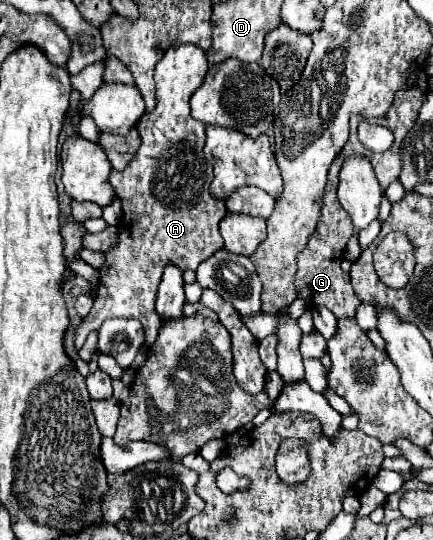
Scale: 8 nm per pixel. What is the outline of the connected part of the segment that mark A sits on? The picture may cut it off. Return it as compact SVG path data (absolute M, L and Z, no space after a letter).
M181 44L163 54L163 58L155 66L155 84L157 84L157 106L151 114L145 114L137 124L141 134L141 148L137 150L133 162L121 172L111 170L109 182L115 188L117 196L123 202L123 218L117 226L119 242L113 250L109 250L105 266L99 268L99 290L95 296L93 310L83 324L75 330L77 348L83 346L87 334L91 330L99 330L107 318L137 318L145 330L145 346L151 346L159 334L161 318L155 312L157 288L161 284L161 276L167 264L177 266L179 270L197 270L197 266L215 254L215 250L223 248L223 238L219 234L219 222L225 218L227 208L223 200L215 200L209 194L209 184L213 180L213 168L207 166L203 156L205 146L205 124L197 122L191 116L189 98L205 80L203 76L209 72L209 60L205 58L205 50L193 44Z

